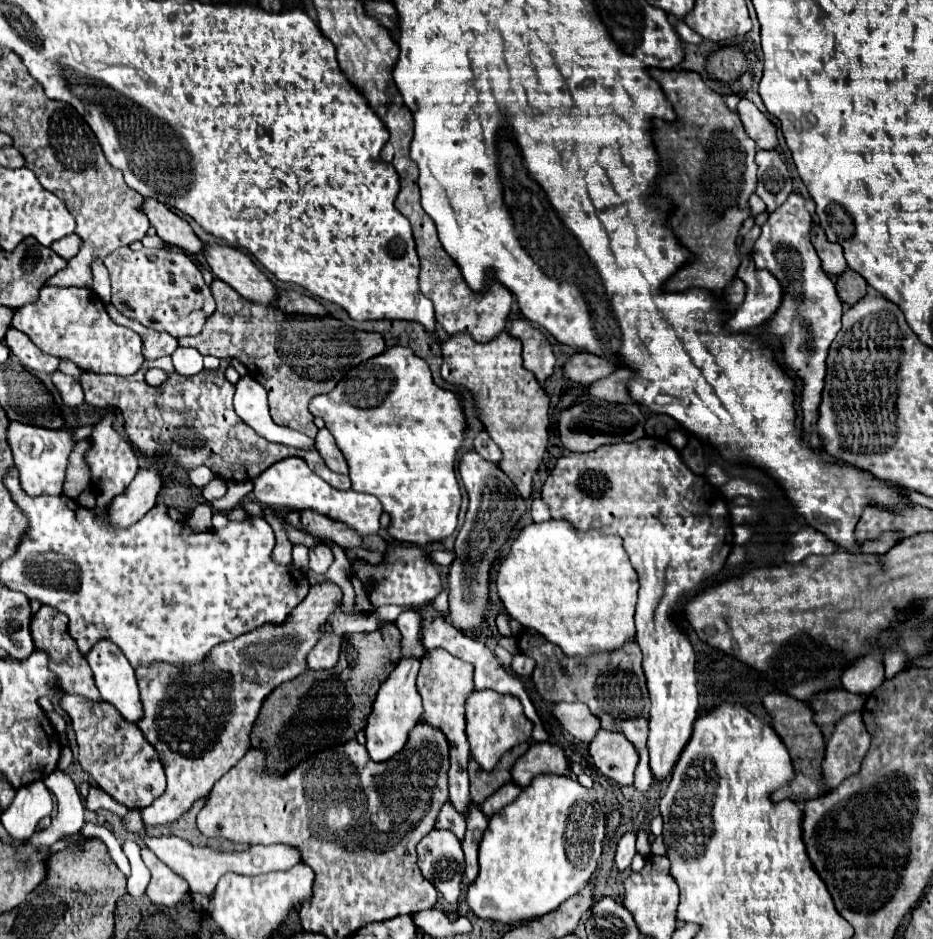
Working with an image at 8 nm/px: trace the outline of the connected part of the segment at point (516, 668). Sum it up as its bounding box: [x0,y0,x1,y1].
[511,654,535,676]

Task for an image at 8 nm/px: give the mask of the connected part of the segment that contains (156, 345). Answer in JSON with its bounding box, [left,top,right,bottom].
[107,278,387,438]

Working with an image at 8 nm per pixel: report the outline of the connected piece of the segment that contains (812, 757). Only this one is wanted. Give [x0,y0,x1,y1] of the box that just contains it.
[763,694,825,802]

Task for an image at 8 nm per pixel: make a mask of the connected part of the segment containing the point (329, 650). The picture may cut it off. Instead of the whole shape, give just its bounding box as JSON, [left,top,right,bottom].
[307,632,341,670]

